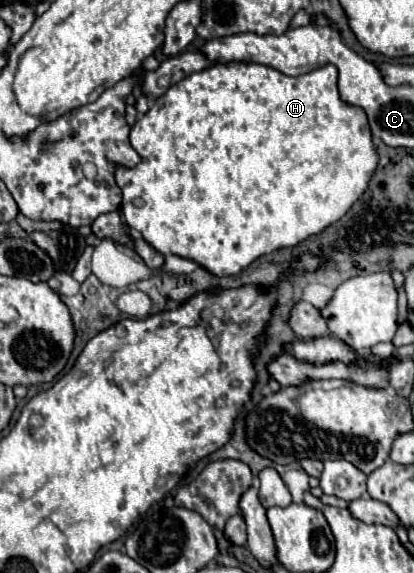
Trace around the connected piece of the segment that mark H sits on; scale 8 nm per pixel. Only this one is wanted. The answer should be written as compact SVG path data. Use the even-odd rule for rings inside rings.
M226 63L226 65L212 65L200 73L192 73L172 85L162 97L154 101L146 115L142 115L130 133L130 143L140 155L140 163L132 169L118 167L116 169L116 183L122 189L122 215L130 229L138 231L156 251L162 255L178 255L188 261L196 261L202 269L216 277L228 277L240 273L252 261L262 255L268 255L282 247L292 247L304 241L310 235L320 233L328 225L336 223L368 189L368 181L376 171L378 153L372 143L372 131L366 119L364 109L348 105L340 99L336 87L336 67L324 65L306 75L288 77L272 67L258 65L258 63Z

